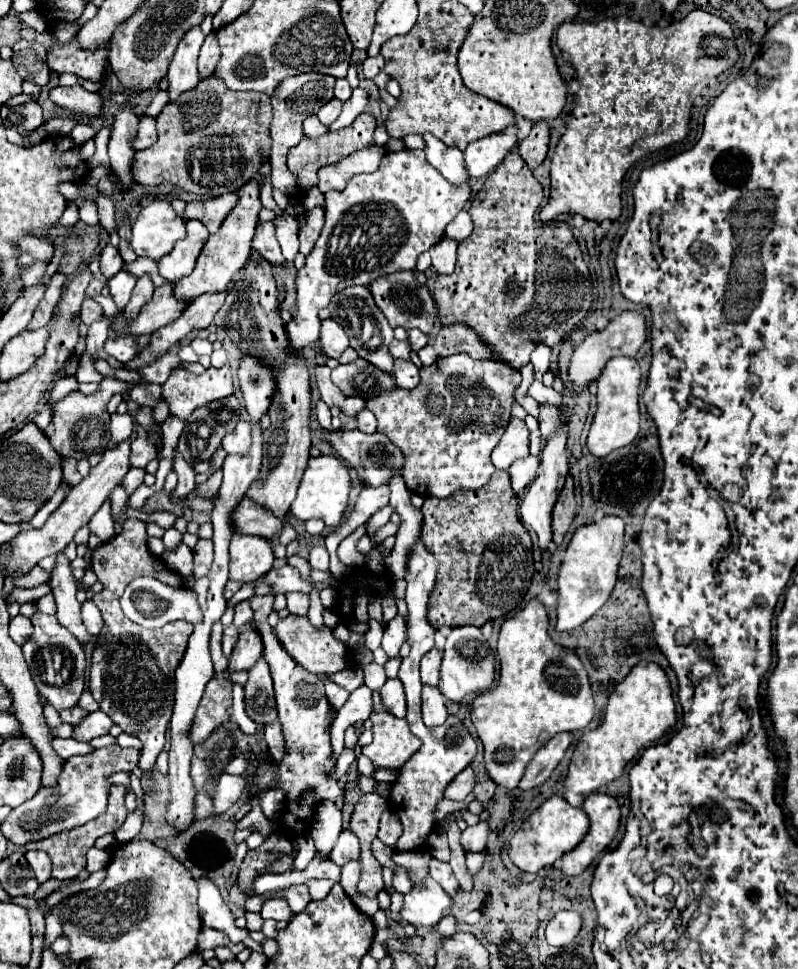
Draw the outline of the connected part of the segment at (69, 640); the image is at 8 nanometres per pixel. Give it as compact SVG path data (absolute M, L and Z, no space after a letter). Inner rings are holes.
M38 608L30 616L30 622L34 626L32 636L28 642L22 646L26 664L32 672L32 678L36 682L38 692L60 712L66 708L72 708L78 704L78 698L84 690L84 670L86 670L86 660L84 660L84 648L68 630L64 630L58 622L56 616L42 614Z

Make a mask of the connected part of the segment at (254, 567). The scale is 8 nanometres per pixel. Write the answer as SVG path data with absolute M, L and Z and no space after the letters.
M236 534L230 542L230 580L252 582L274 564L274 552L266 538Z

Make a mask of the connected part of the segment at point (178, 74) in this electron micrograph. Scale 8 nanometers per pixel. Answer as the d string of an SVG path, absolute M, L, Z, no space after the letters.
M200 26L190 28L184 34L184 38L180 40L180 44L170 60L168 74L166 74L170 100L176 100L178 94L184 90L192 90L196 86L196 82L200 80L200 78L190 78L190 68L196 66L202 44L204 44L204 34L202 34Z

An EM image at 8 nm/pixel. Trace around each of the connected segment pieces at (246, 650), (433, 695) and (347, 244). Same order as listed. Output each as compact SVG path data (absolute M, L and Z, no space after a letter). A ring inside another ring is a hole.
M244 626L240 630L240 638L238 644L230 656L230 664L228 664L228 672L242 672L242 670L250 670L256 660L262 656L262 646L260 646L260 636L256 634L256 630L252 630L252 626Z
M422 686L422 718L428 728L436 728L444 724L448 712L444 696L436 686Z
M400 150L400 152L386 152L382 164L372 174L356 174L348 180L344 190L332 190L324 194L326 198L326 222L322 228L320 238L316 240L314 250L308 254L304 268L296 274L296 288L298 288L298 314L292 318L290 312L282 310L282 318L288 330L290 346L298 352L304 346L312 344L320 336L320 318L318 312L328 306L330 298L356 284L370 286L370 282L400 272L400 270L416 270L418 256L432 248L444 236L444 228L454 216L464 208L470 198L470 184L454 186L444 180L444 176L432 168L424 156L424 150Z

